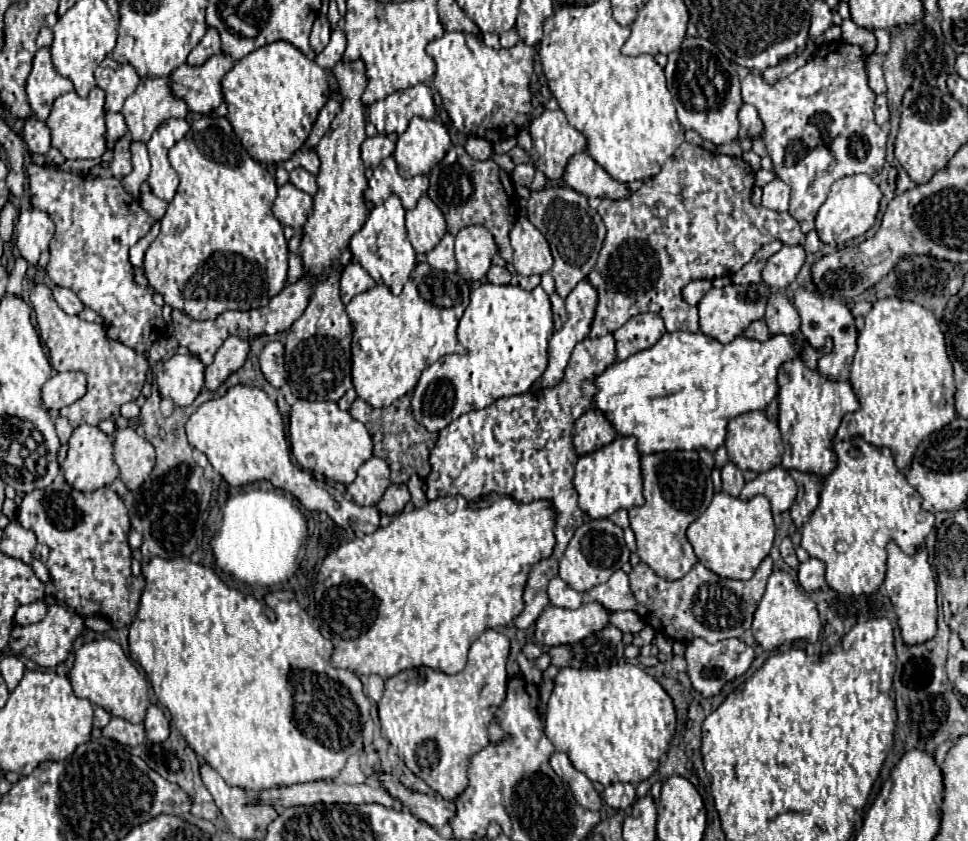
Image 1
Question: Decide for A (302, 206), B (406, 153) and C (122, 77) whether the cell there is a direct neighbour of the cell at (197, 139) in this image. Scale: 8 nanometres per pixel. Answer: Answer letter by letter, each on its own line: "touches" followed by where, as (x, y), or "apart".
A: touches (273, 212)
B: apart
C: apart

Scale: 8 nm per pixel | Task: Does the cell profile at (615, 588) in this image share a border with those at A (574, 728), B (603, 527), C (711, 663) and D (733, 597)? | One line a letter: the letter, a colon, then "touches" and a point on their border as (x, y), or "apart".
A: apart
B: touches (604, 581)
C: apart
D: touches (632, 592)

